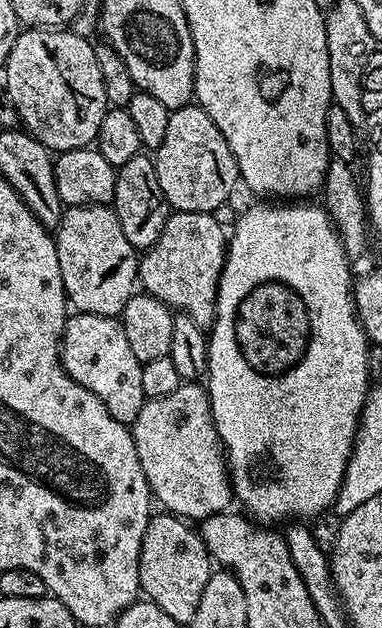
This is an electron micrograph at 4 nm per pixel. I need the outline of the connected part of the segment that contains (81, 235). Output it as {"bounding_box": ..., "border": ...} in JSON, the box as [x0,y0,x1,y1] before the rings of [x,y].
{"bounding_box":[55,204,139,319],"border":[[[105,204],[68,207],[61,215],[61,223],[57,225],[55,241],[59,272],[63,276],[63,288],[68,305],[74,311],[83,314],[98,314],[101,317],[116,319],[124,310],[127,300],[135,293],[139,261],[138,251],[133,249],[127,236],[123,236],[123,228],[117,219],[116,210]]]}

